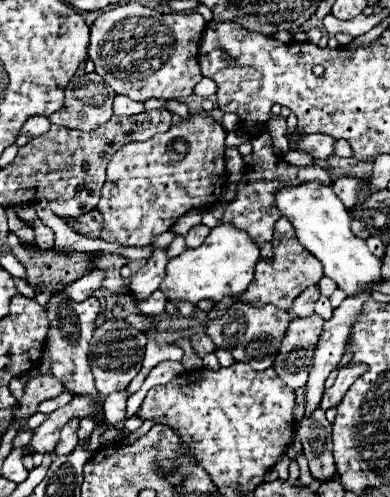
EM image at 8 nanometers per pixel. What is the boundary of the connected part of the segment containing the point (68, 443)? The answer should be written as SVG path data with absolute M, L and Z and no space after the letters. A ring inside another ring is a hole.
M71 418L63 430L61 430L61 440L57 444L55 454L65 454L65 452L73 452L73 448L77 446L77 428L79 428L79 418Z

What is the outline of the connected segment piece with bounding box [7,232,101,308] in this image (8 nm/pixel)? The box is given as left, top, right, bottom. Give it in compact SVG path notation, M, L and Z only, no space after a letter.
M9 232L9 236L7 236L7 246L15 254L15 258L25 266L27 282L35 290L37 302L44 308L47 307L51 294L53 294L53 288L61 288L61 284L67 286L67 284L75 282L77 278L85 276L91 270L93 260L101 254L101 252L67 252L67 254L63 254L63 252L55 252L55 250L41 250L39 252L35 246L25 248L25 244L13 232Z

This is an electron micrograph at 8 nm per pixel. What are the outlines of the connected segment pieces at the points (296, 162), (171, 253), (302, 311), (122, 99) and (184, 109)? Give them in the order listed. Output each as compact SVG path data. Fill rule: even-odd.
M289 150L287 154L283 154L283 160L293 164L293 166L309 166L309 164L313 164L313 158L309 154L303 154L303 152L297 152L297 150Z
M176 235L172 243L167 248L167 256L169 260L179 256L186 249L185 238L182 235Z
M309 286L307 290L301 292L301 296L297 296L289 308L289 314L295 318L305 318L313 314L313 304L319 298L319 288L317 286Z
M117 94L115 98L113 98L113 112L115 114L139 114L139 112L143 112L143 102L135 102L135 100L131 100L131 98L127 98L127 96L121 96L121 94Z
M167 100L164 108L171 113L179 115L182 119L189 118L190 116L188 106L177 100Z

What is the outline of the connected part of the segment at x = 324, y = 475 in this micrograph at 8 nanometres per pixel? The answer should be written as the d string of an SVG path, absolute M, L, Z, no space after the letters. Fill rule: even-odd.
M317 408L305 414L297 422L297 434L303 444L303 454L309 460L309 470L315 480L329 480L335 474L333 444L331 444L331 424L325 412Z

